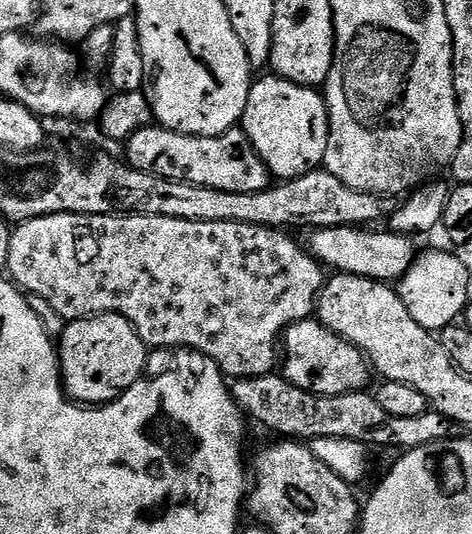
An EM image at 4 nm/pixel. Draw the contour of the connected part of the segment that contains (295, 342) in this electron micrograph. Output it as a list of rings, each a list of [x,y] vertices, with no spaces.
[[[316,319],[297,321],[283,334],[283,376],[295,387],[321,397],[360,393],[366,388],[371,366],[365,356],[347,339],[335,335]]]

